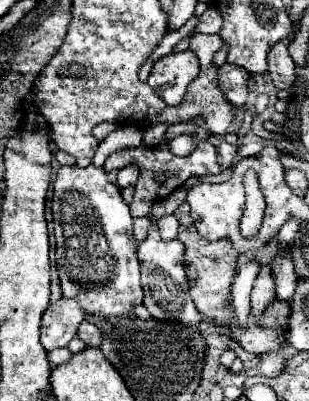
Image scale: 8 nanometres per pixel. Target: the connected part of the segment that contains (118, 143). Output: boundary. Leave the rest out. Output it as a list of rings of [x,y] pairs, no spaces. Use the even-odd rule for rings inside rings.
[[[127,123],[127,125],[123,125],[121,129],[113,131],[107,139],[103,139],[103,141],[99,143],[99,149],[97,149],[95,157],[93,157],[93,165],[103,167],[105,159],[107,159],[111,153],[115,153],[115,151],[119,151],[119,149],[138,147],[142,144],[143,133],[145,133],[145,129],[143,129],[143,127],[137,127],[137,125],[133,125],[133,123]]]

